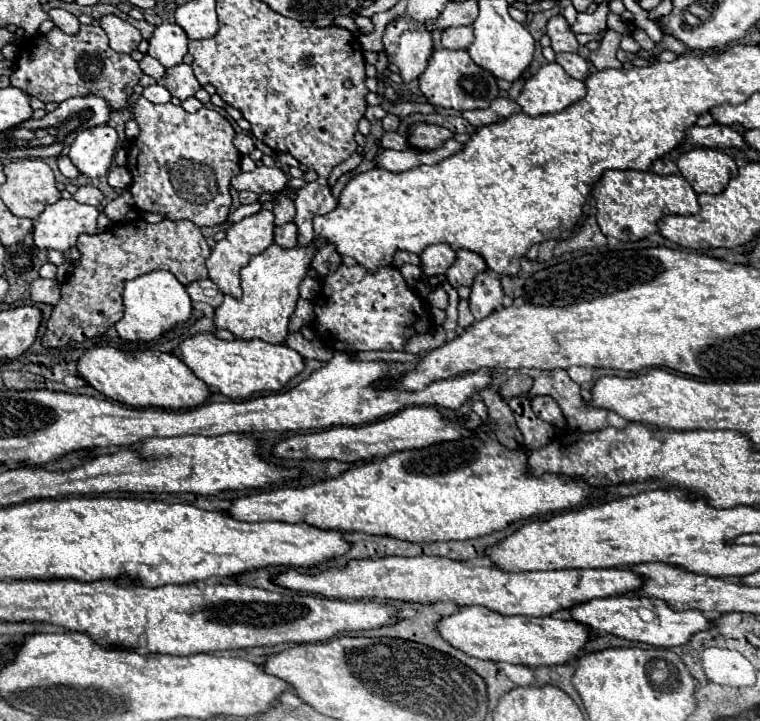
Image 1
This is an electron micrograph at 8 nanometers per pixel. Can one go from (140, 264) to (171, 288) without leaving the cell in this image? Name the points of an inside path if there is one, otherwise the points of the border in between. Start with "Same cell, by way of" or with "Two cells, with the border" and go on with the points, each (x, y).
Two cells, with the border (115, 327), (122, 319), (124, 313), (122, 294), (124, 284), (128, 280), (149, 274), (154, 270), (164, 269), (172, 272), (186, 287)

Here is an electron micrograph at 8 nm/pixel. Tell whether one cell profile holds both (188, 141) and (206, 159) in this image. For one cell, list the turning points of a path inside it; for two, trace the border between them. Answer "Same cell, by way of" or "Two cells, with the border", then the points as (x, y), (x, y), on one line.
Same cell, by way of (201, 152)

